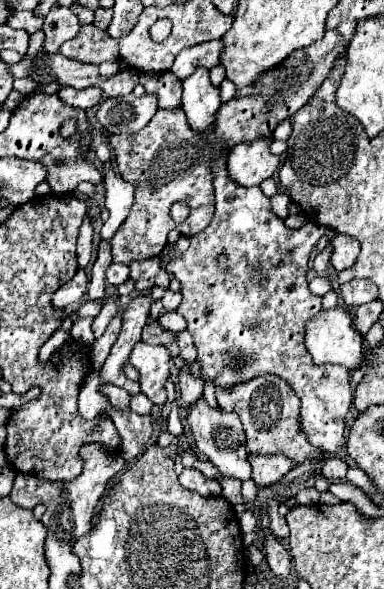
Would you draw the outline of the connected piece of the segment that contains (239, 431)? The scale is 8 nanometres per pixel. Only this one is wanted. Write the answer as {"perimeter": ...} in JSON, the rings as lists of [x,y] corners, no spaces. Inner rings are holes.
{"perimeter":[[[201,397],[187,409],[187,423],[195,439],[195,449],[203,453],[223,475],[235,477],[239,481],[247,481],[251,477],[251,463],[247,459],[247,447],[245,447],[245,433],[235,413],[223,411],[221,407],[211,407],[205,401],[205,397]]]}

